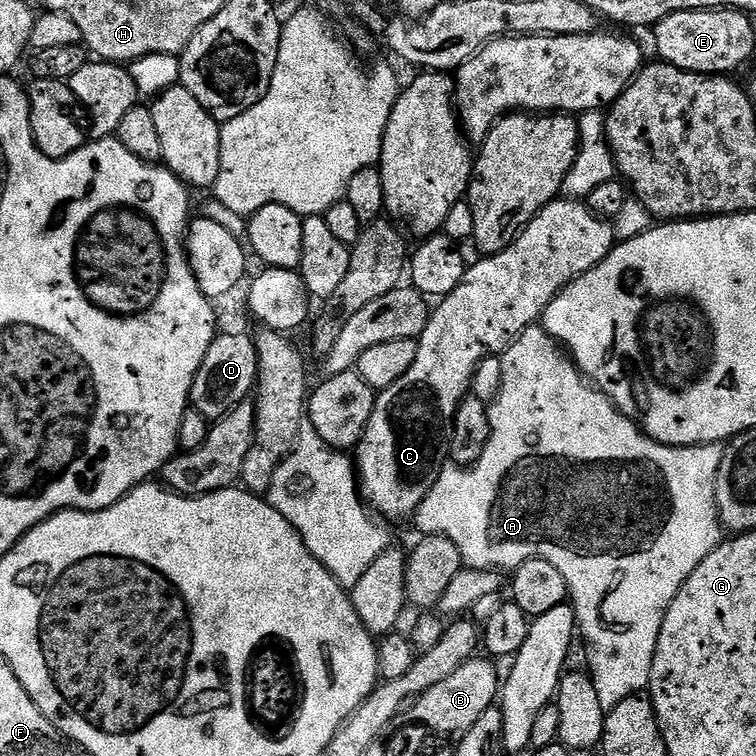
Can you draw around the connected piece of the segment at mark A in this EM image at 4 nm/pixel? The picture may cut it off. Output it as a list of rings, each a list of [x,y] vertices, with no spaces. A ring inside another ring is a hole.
[[[543,327],[527,328],[523,334],[500,356],[502,362],[502,390],[493,404],[488,405],[490,438],[482,458],[467,466],[448,466],[434,482],[430,494],[420,503],[414,514],[414,521],[421,533],[430,536],[445,536],[458,546],[460,559],[467,567],[478,570],[515,570],[527,560],[545,560],[558,569],[566,578],[570,603],[576,611],[579,635],[588,643],[588,660],[596,664],[594,679],[598,698],[605,702],[625,700],[641,695],[647,689],[652,673],[654,654],[658,646],[658,634],[662,630],[664,615],[674,602],[678,590],[694,574],[694,570],[711,552],[722,543],[722,525],[716,505],[716,479],[722,466],[724,448],[720,444],[695,444],[675,448],[651,440],[633,417],[623,416],[612,404],[609,396],[597,390],[576,367],[571,356]]]

